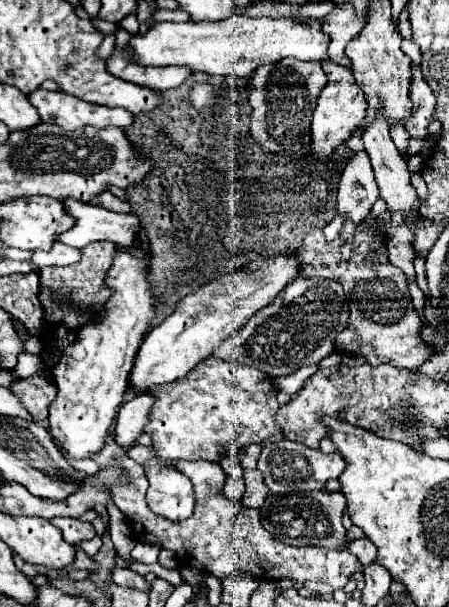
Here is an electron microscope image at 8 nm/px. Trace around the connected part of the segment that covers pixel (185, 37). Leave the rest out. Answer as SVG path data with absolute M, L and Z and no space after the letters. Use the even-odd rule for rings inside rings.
M229 17L223 21L201 21L201 23L155 23L151 31L145 35L133 35L131 51L135 61L141 65L189 65L193 71L205 71L209 75L231 75L231 77L247 77L255 73L257 67L281 61L285 57L295 57L299 61L325 61L327 43L325 33L321 31L321 19L271 19L271 17Z

